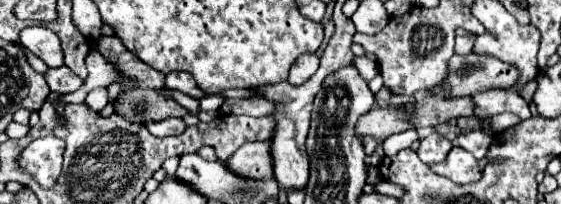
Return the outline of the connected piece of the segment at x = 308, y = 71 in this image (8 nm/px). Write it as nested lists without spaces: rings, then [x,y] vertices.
[[[300,55],[290,69],[288,83],[290,85],[302,85],[304,81],[308,81],[316,73],[318,65],[320,65],[320,59],[316,55]]]

